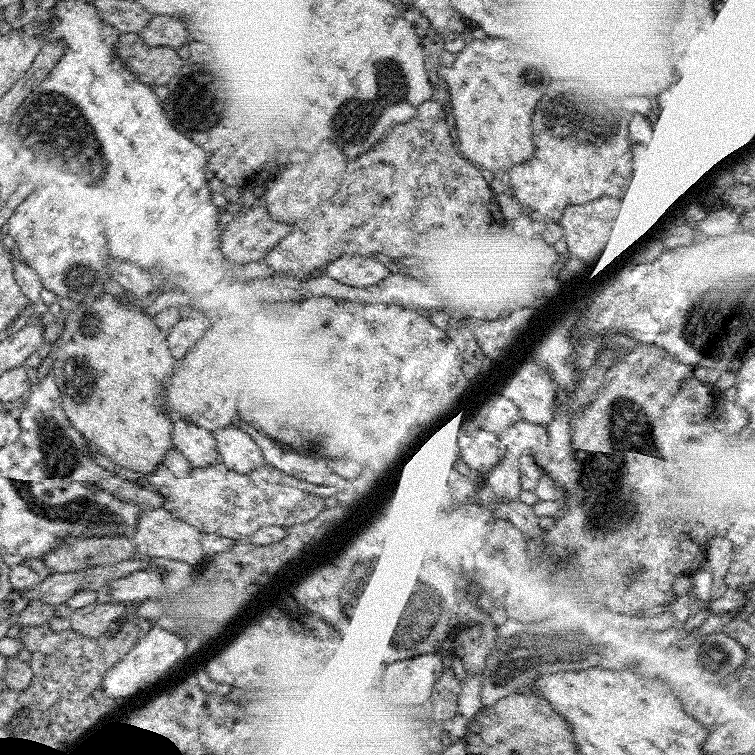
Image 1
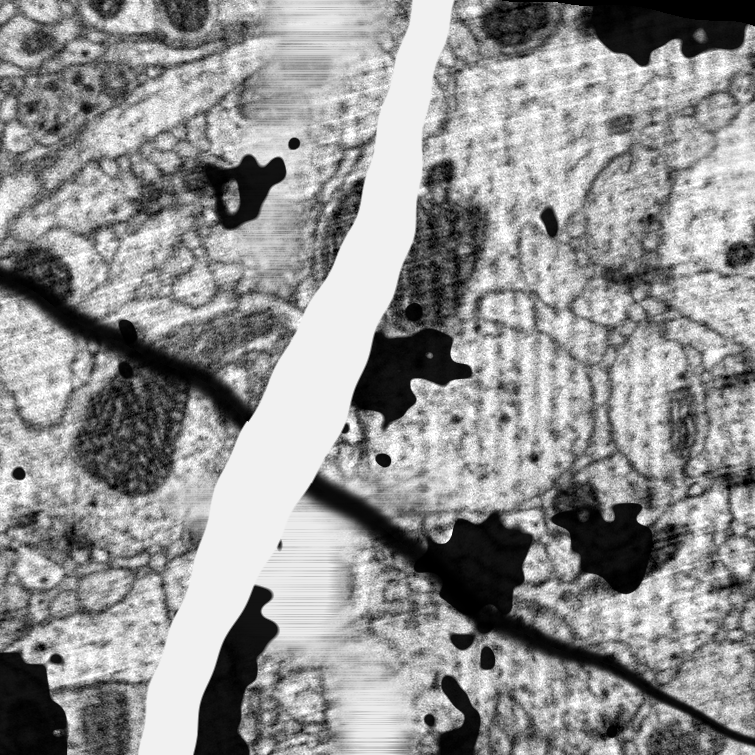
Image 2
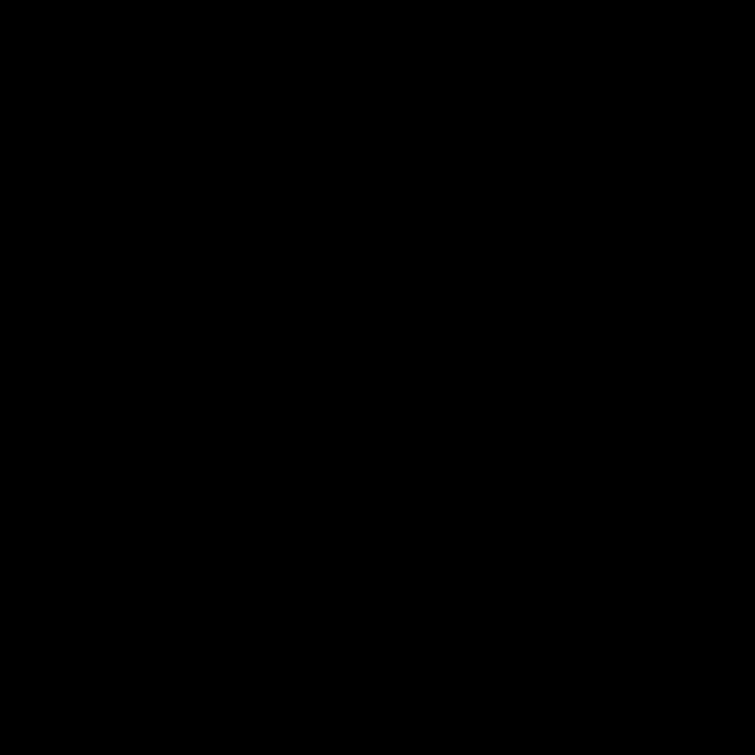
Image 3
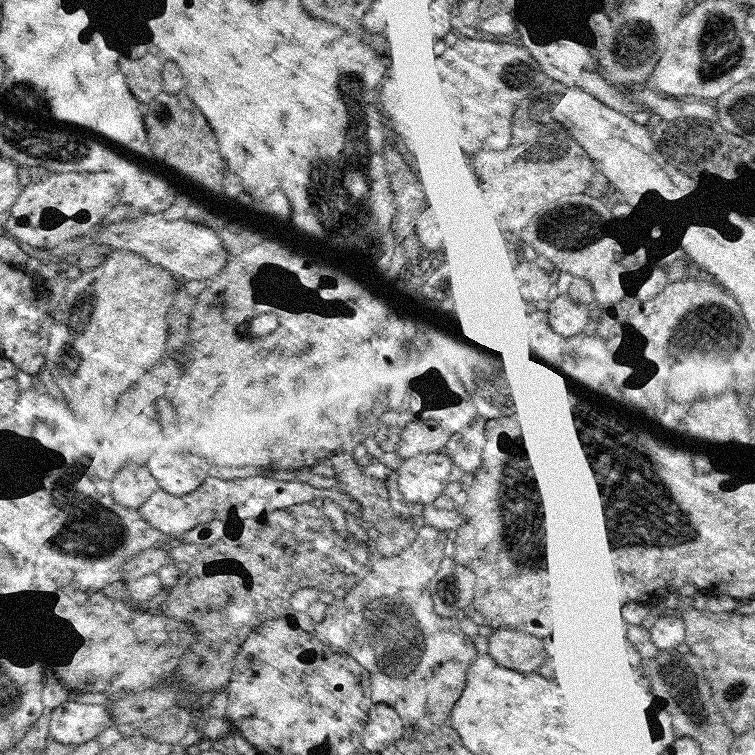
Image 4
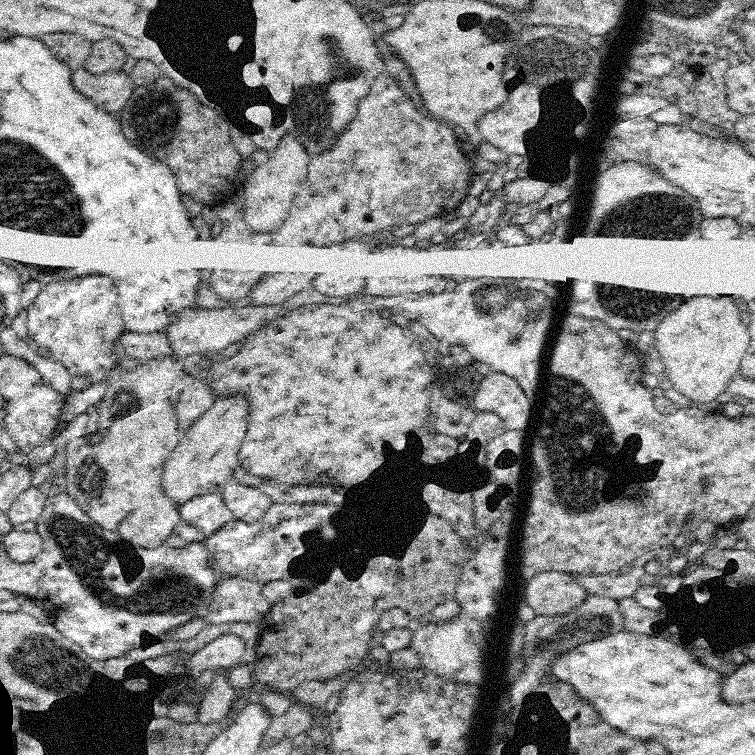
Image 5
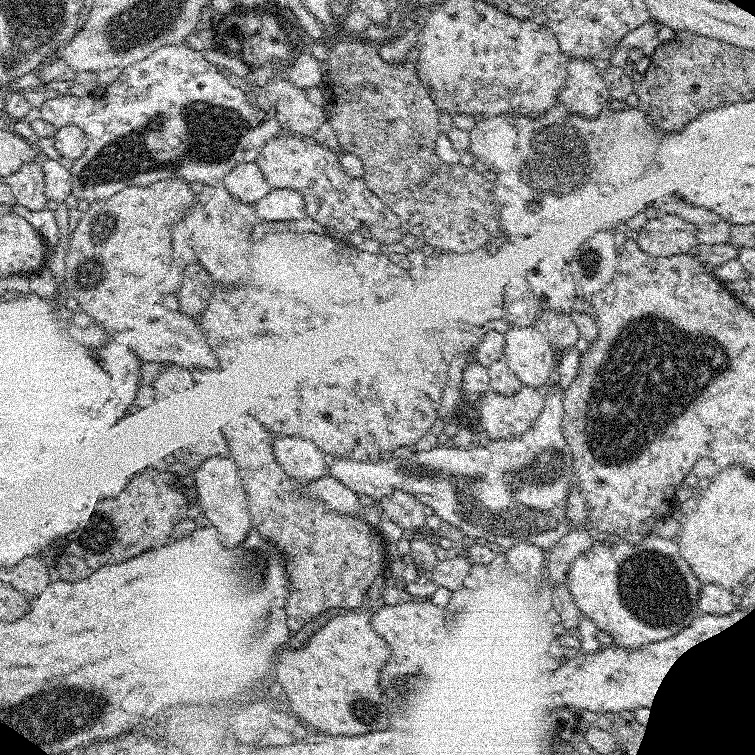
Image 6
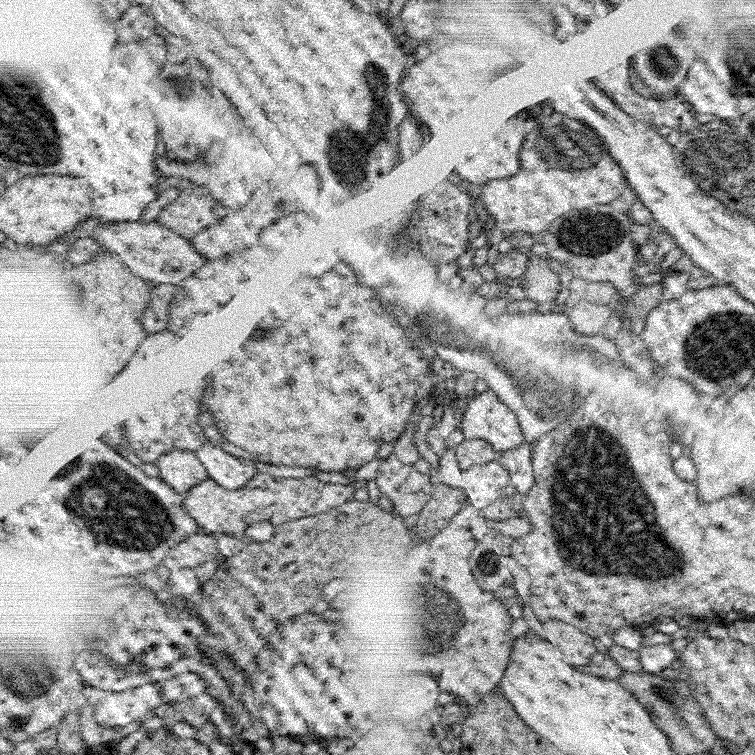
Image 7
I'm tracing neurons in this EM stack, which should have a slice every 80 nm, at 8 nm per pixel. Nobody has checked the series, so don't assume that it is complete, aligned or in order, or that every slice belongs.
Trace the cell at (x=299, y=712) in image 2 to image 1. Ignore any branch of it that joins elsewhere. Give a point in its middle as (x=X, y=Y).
(x=405, y=684)

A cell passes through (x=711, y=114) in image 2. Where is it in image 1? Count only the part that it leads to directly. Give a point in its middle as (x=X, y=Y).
(x=168, y=32)

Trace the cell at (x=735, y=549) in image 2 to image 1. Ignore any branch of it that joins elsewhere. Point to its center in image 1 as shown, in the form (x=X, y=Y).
(x=0, y=430)

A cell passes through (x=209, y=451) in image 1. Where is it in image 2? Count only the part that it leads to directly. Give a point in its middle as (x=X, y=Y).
(x=568, y=558)

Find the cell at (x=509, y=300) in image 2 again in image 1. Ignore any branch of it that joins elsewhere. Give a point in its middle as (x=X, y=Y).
(x=352, y=271)

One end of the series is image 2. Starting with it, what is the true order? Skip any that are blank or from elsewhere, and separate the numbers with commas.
2, 4, 7, 6, 5, 1

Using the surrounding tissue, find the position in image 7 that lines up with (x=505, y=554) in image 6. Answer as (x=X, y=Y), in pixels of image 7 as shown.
(x=575, y=309)

